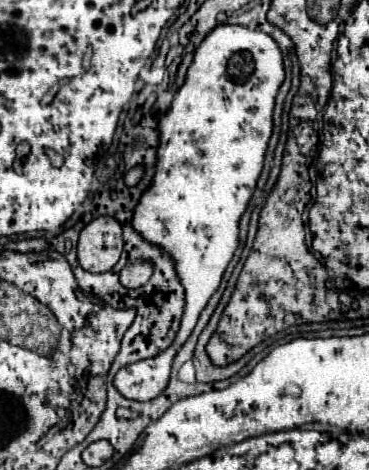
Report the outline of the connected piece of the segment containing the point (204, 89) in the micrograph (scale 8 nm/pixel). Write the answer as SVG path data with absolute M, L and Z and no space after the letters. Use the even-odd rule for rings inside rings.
M219 25L215 27L203 43L195 51L195 59L187 71L187 79L183 87L177 91L171 109L161 117L161 145L157 151L157 171L151 187L143 193L135 215L133 227L139 231L149 243L163 247L175 259L175 271L185 287L185 315L181 319L181 327L177 331L175 343L167 347L167 351L121 367L113 379L117 391L135 401L151 401L155 399L169 381L171 361L179 347L191 335L203 307L209 297L217 291L223 271L227 269L237 245L239 245L239 219L247 209L251 193L257 185L259 173L263 169L263 157L267 151L267 141L273 133L273 107L279 85L285 79L283 59L277 43L263 31L253 31L241 25ZM235 55L237 67L237 83L227 79L227 63L231 65L231 57Z

